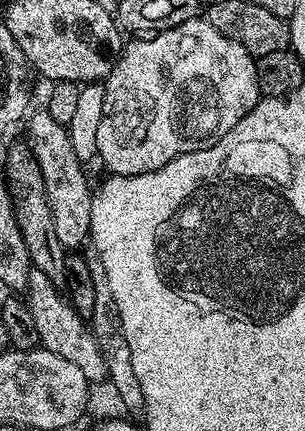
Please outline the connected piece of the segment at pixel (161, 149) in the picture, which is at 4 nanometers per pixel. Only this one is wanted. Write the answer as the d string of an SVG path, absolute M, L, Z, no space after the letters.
M205 19L181 23L146 39L131 39L123 46L122 53L111 68L111 74L102 82L104 111L97 130L97 157L103 160L108 174L116 177L145 175L165 167L183 153L209 148L217 143L260 100L257 87L256 58L241 43L221 35Z

